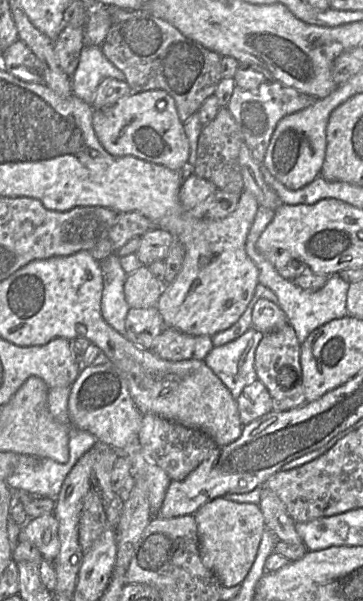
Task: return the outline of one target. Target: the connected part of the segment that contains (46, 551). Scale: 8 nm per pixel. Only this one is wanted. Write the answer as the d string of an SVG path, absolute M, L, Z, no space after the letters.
M54 513L30 518L21 527L18 536L18 542L20 541L33 543L40 551L43 559L54 563L60 548L58 520Z

